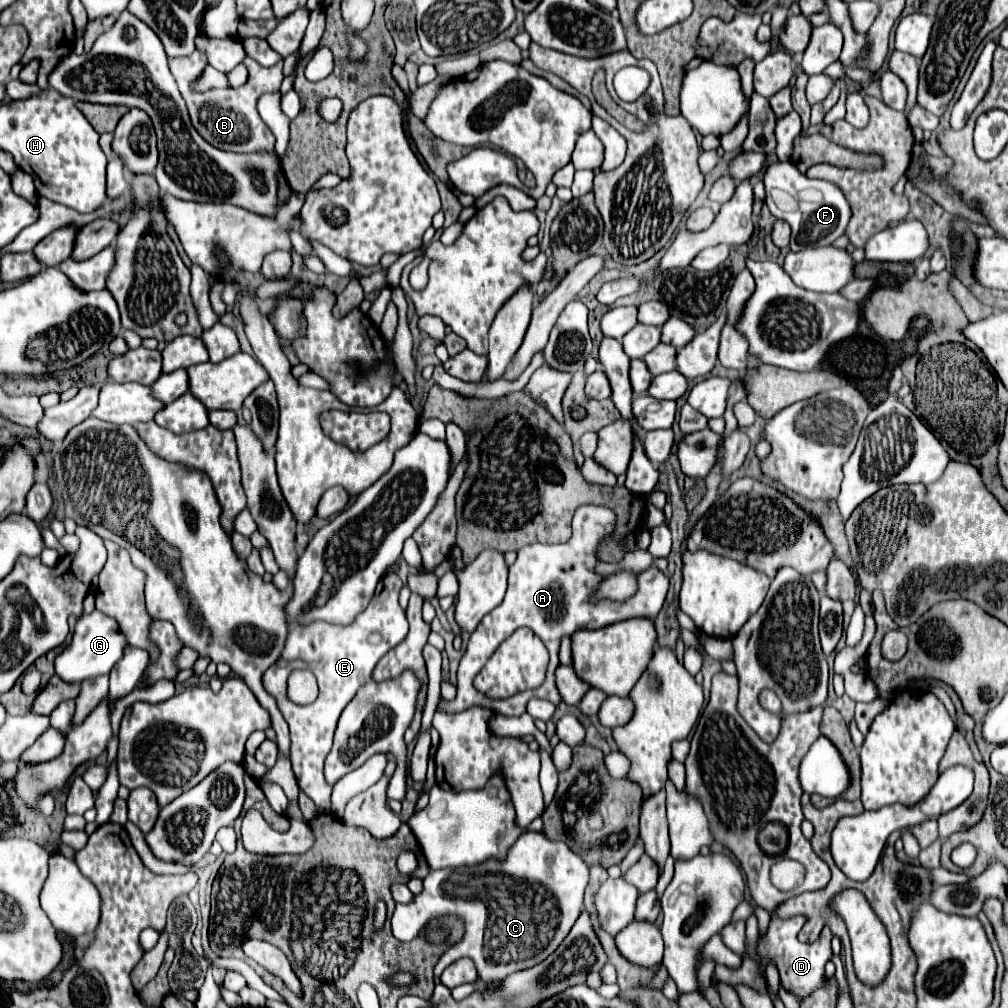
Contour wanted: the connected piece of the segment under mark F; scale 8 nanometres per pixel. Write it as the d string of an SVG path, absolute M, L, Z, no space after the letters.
M777 161L765 167L763 183L767 191L767 207L773 217L783 219L791 225L791 251L801 251L805 247L823 247L831 245L837 237L843 235L849 219L851 207L839 187L819 179L807 179L793 163Z

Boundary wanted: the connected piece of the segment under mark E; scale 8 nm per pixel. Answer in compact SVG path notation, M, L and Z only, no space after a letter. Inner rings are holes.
M387 573L371 603L357 619L349 625L331 625L325 621L315 621L311 625L291 625L283 655L273 663L265 675L263 685L271 695L275 695L279 709L289 725L291 735L291 763L297 777L299 789L317 805L321 813L331 813L331 791L333 787L323 777L323 761L331 751L333 733L343 707L353 699L355 691L371 679L375 663L397 643L401 643L409 631L405 611L401 609L397 597L403 583L395 573ZM293 669L309 669L319 681L319 697L311 705L295 705L287 699L287 677Z

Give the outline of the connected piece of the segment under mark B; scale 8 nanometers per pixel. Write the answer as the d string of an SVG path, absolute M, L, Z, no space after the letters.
M195 51L191 59L171 59L169 71L173 73L179 85L179 91L187 103L193 127L207 143L231 153L267 153L275 147L275 135L259 117L257 99L263 93L279 91L281 81L283 81L283 71L281 71L283 63L275 63L273 67L259 67L259 63L255 61L245 61L245 65L249 69L249 79L245 85L237 89L211 89L201 95L189 89L189 83L197 79L197 75L201 75L201 71L205 69L203 55L199 55L199 51Z

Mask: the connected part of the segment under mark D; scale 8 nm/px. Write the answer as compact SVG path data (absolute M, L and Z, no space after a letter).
M795 915L789 919L771 917L769 931L767 931L765 939L759 939L759 945L757 945L757 951L763 957L763 963L767 965L769 959L775 961L781 981L783 981L783 987L787 987L787 991L791 991L797 999L807 997L811 991L821 987L821 983L825 981L823 971L825 971L825 963L831 957L831 937L833 937L829 927L823 927L819 941L815 941L813 945L805 945L797 939L797 933L801 931L803 923L805 923L803 915Z

